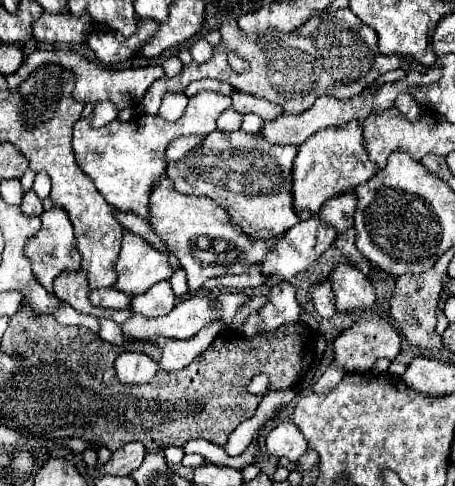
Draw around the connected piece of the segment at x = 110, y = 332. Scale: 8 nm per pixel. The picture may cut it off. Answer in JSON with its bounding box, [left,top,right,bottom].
[99,318,131,344]

